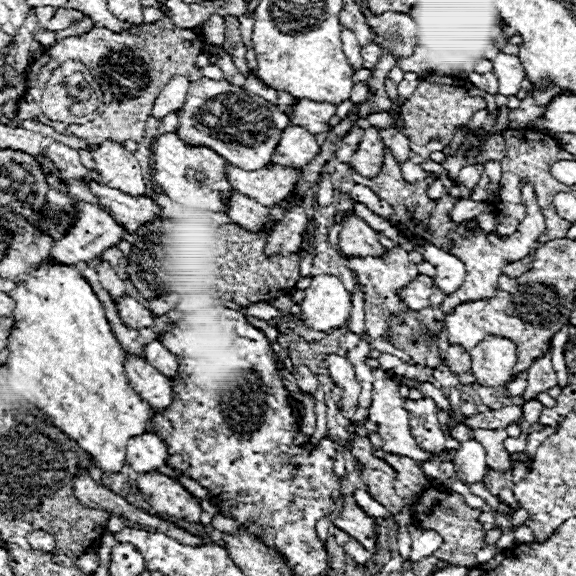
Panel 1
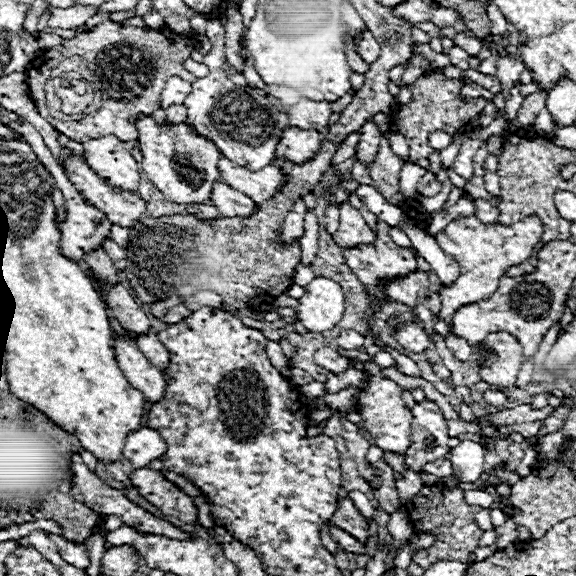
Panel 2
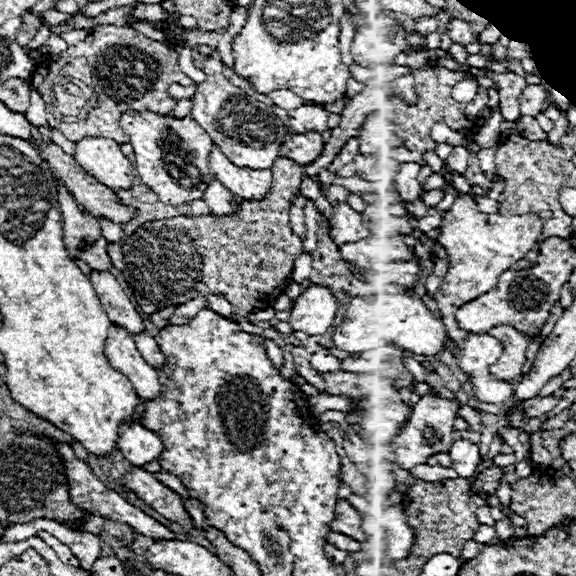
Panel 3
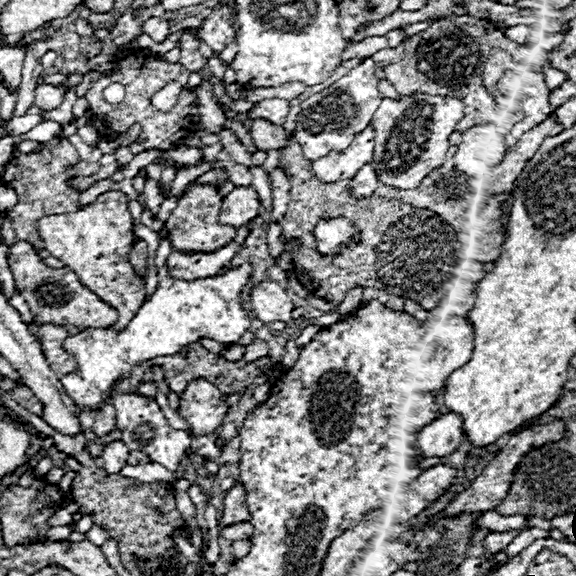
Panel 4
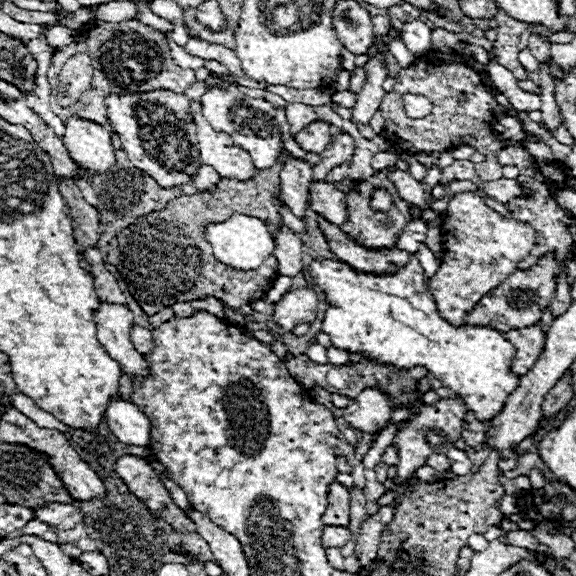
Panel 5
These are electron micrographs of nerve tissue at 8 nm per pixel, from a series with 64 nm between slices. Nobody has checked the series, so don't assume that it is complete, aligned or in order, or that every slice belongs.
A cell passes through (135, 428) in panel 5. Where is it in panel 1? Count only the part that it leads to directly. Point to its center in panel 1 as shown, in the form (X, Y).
(145, 453)

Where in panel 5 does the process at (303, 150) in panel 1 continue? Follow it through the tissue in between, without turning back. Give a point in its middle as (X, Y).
(317, 138)

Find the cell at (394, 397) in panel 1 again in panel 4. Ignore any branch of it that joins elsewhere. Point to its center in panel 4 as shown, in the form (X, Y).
(201, 405)

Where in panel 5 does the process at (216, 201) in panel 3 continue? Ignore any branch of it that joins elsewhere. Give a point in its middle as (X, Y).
(205, 177)

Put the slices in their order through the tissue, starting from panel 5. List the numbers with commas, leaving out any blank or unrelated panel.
5, 4, 3, 2, 1

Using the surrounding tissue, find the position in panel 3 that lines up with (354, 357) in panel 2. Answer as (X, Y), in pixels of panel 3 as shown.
(355, 362)

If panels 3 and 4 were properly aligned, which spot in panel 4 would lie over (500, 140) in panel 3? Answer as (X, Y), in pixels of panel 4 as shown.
(76, 140)

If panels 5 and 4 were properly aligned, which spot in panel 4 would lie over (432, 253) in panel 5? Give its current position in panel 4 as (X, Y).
(144, 248)

